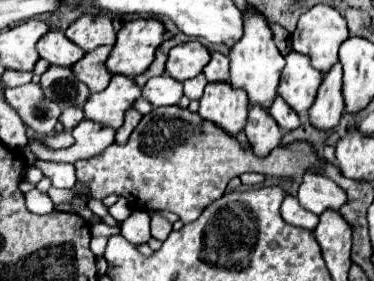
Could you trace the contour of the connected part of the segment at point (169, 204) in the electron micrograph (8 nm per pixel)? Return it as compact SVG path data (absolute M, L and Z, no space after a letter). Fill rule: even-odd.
M165 106L165 108L153 108L151 114L143 116L139 126L129 136L127 144L119 146L115 142L113 146L105 148L105 152L101 152L93 158L77 160L75 174L77 174L79 182L83 182L85 186L91 188L91 196L95 196L99 200L103 200L109 194L117 194L127 200L131 210L145 210L145 212L169 210L169 212L175 212L183 224L189 224L199 218L199 214L209 206L209 202L223 196L225 186L231 178L241 176L243 172L283 176L283 178L293 178L293 180L301 182L303 172L307 168L319 166L319 164L321 164L321 158L305 142L295 142L293 146L287 146L287 148L279 146L267 158L257 158L251 152L251 148L243 150L233 136L225 134L215 124L203 120L199 114L191 114L189 110L183 110L179 106Z

